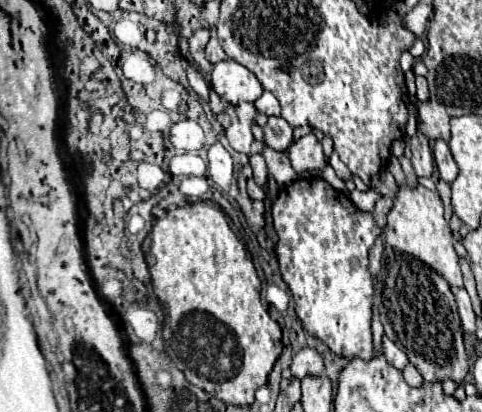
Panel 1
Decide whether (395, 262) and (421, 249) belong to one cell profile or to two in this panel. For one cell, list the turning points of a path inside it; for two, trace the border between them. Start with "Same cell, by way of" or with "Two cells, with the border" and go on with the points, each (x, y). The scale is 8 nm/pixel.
Two cells, with the border (386, 247), (415, 257), (419, 262), (423, 263), (423, 266), (430, 267), (431, 270), (436, 271), (446, 281)

